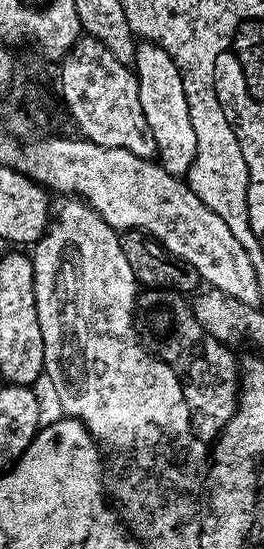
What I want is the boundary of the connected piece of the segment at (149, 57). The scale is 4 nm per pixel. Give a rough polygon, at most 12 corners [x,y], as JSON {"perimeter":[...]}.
{"perimeter":[[163,47],[134,48],[145,120],[170,175],[189,176],[196,132],[182,72]]}

